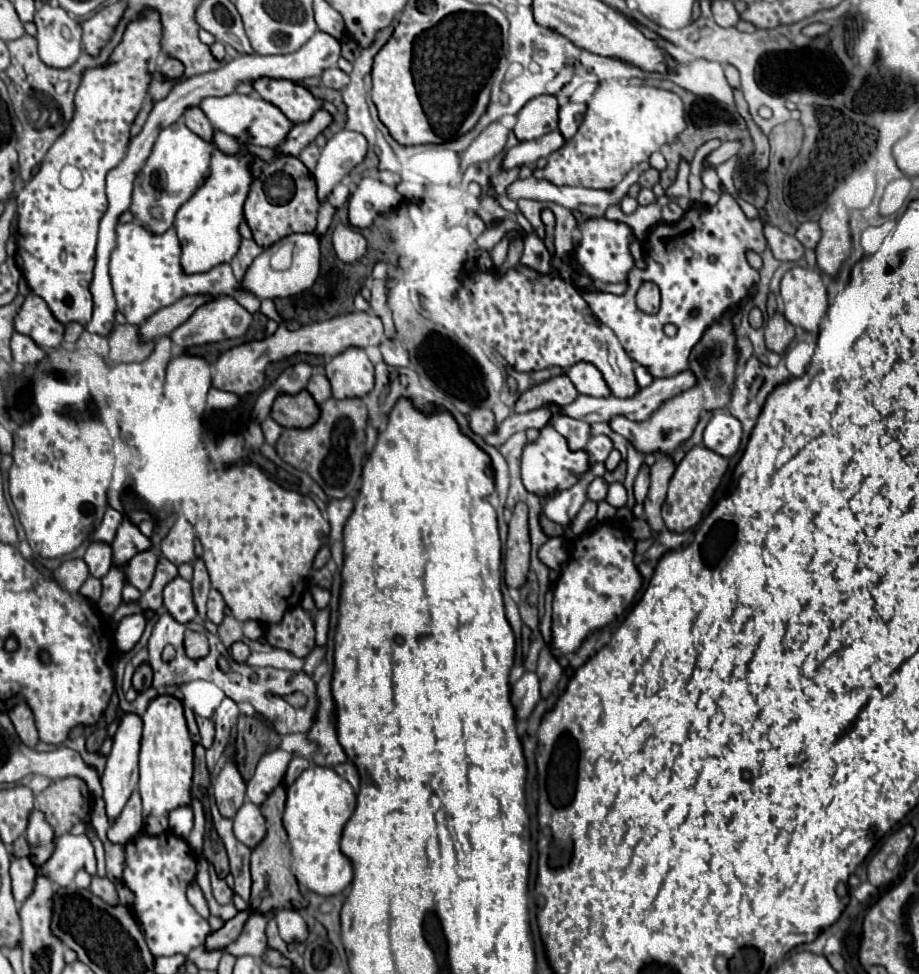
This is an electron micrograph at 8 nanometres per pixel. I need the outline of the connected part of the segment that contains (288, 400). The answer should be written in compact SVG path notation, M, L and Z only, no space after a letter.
M301 391L297 395L279 395L271 409L271 417L281 427L307 429L319 419L319 415L319 405L307 391Z

